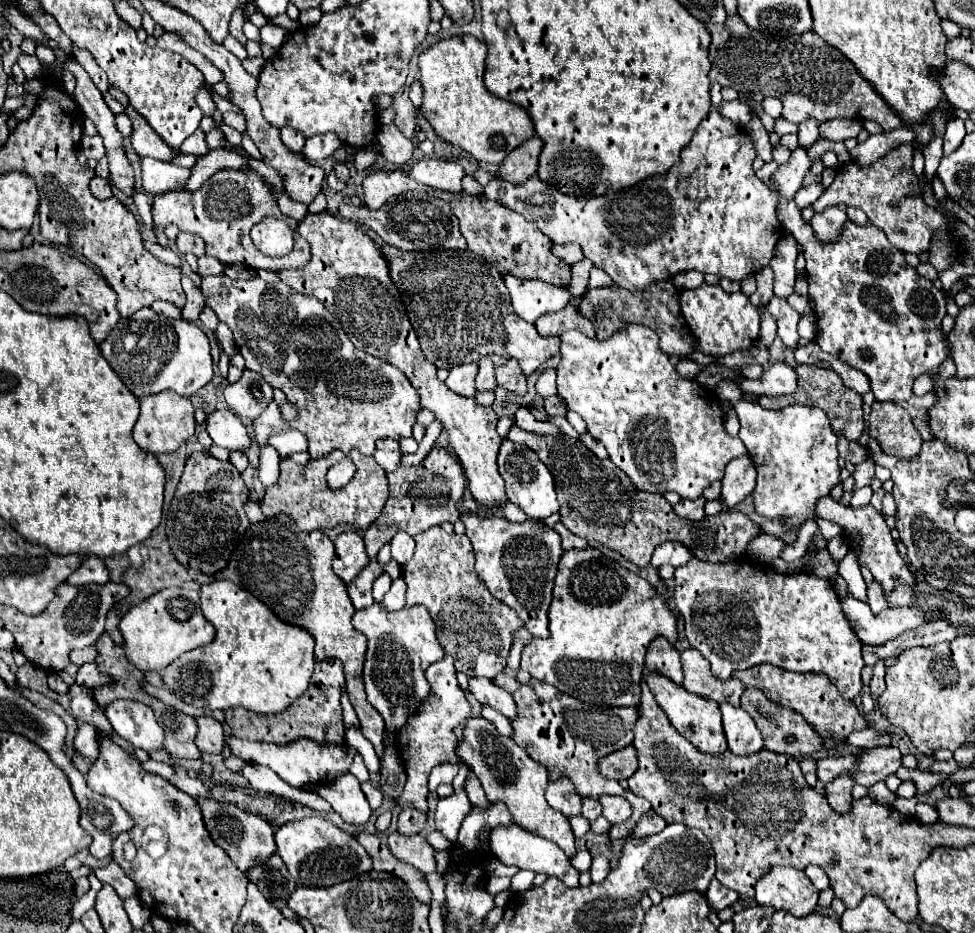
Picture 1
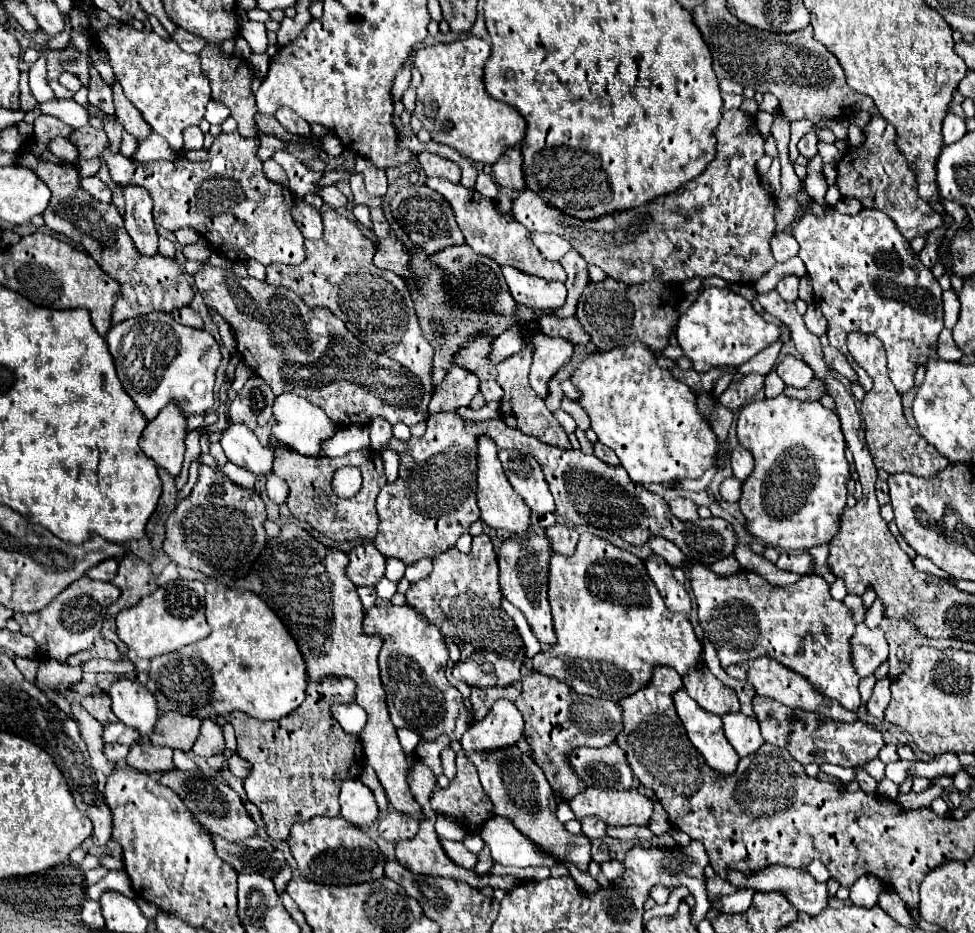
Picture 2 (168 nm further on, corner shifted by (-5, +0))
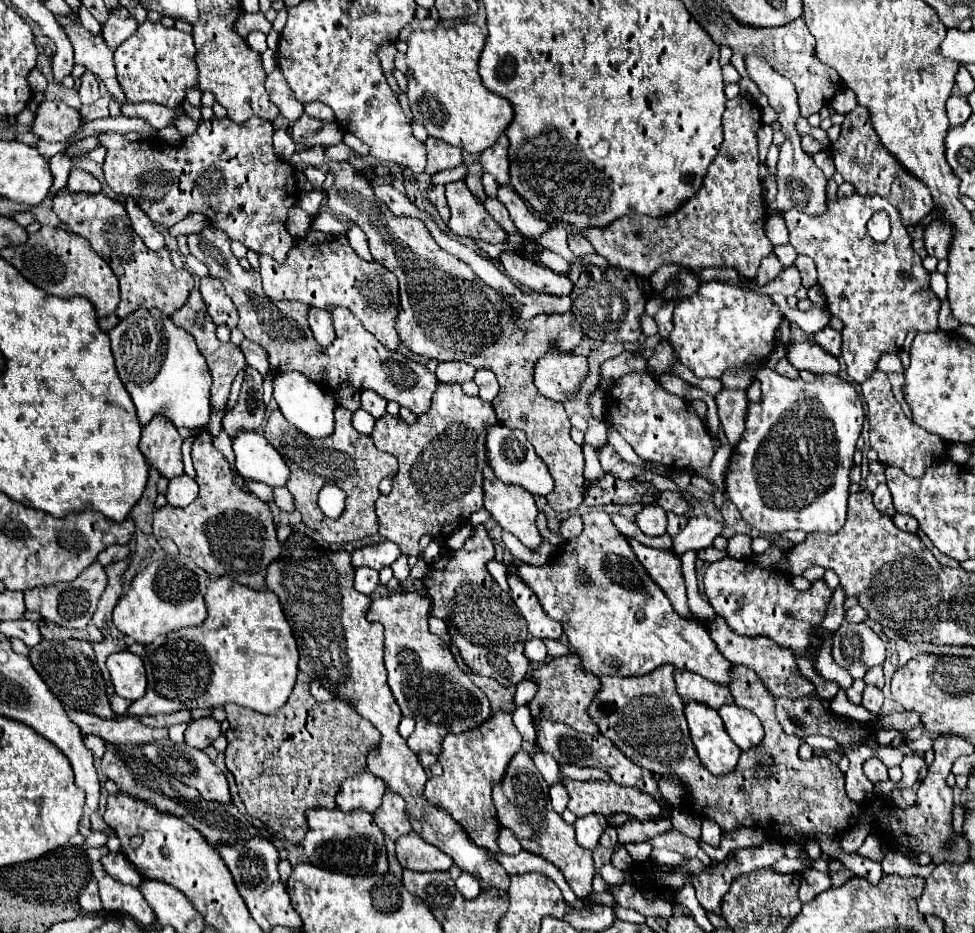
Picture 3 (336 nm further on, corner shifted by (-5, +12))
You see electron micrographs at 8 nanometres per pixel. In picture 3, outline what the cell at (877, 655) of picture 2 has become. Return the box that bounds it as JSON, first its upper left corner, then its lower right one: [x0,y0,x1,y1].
[832,622,886,680]

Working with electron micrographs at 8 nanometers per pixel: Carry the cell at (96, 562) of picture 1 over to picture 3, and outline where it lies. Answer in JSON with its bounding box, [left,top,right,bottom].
[98,546,130,566]

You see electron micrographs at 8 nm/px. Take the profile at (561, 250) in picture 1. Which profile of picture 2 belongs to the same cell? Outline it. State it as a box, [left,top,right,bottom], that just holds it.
[532,232,572,260]

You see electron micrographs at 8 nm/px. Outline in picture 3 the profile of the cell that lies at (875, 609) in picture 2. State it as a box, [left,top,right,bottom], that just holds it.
[844,606,868,622]

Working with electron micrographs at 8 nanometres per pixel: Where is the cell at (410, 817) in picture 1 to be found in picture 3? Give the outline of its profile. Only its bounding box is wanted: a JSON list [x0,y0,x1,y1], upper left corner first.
[374,790,412,842]

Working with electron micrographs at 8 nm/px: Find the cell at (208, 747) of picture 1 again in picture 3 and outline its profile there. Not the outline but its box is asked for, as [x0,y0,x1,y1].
[184,718,220,748]

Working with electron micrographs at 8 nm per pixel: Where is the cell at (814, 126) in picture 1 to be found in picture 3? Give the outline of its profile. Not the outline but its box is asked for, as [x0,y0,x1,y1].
[802,136,824,156]

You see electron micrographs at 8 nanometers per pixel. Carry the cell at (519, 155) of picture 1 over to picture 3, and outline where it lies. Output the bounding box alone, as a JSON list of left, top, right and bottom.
[480,134,510,184]

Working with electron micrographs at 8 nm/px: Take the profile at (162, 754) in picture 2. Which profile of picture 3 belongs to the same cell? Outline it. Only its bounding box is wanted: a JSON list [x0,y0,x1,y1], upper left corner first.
[68,710,168,744]

